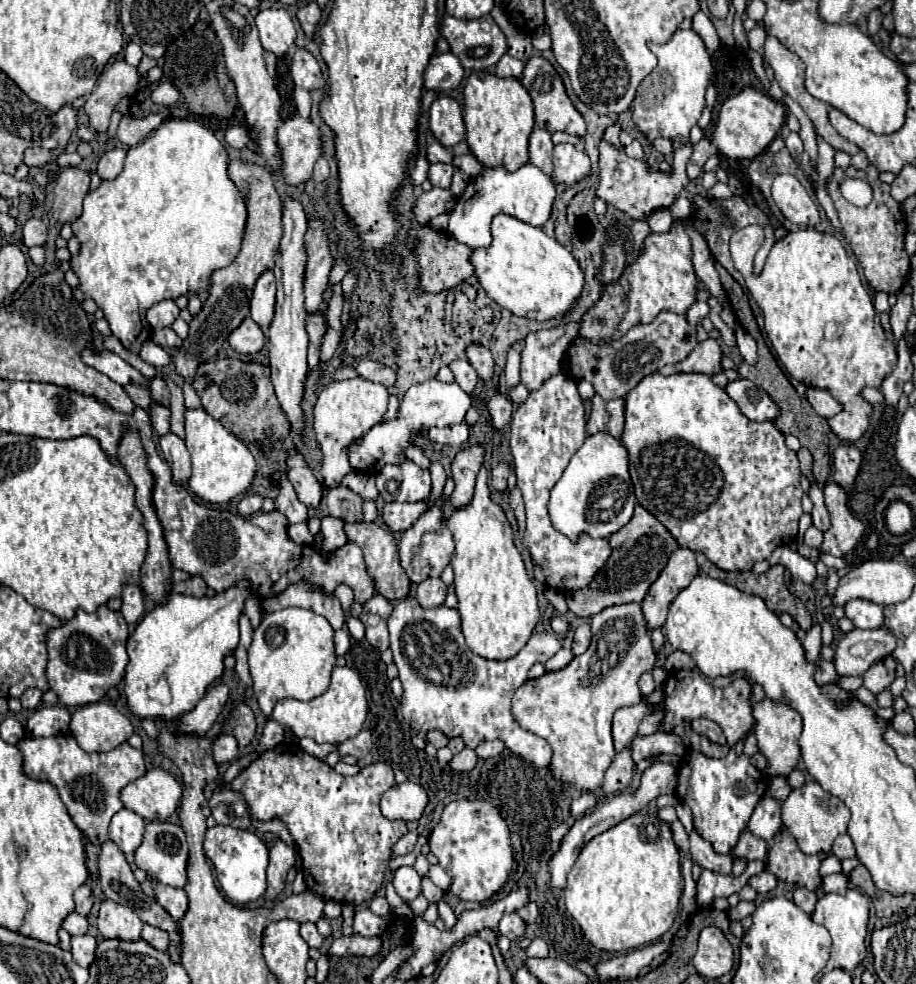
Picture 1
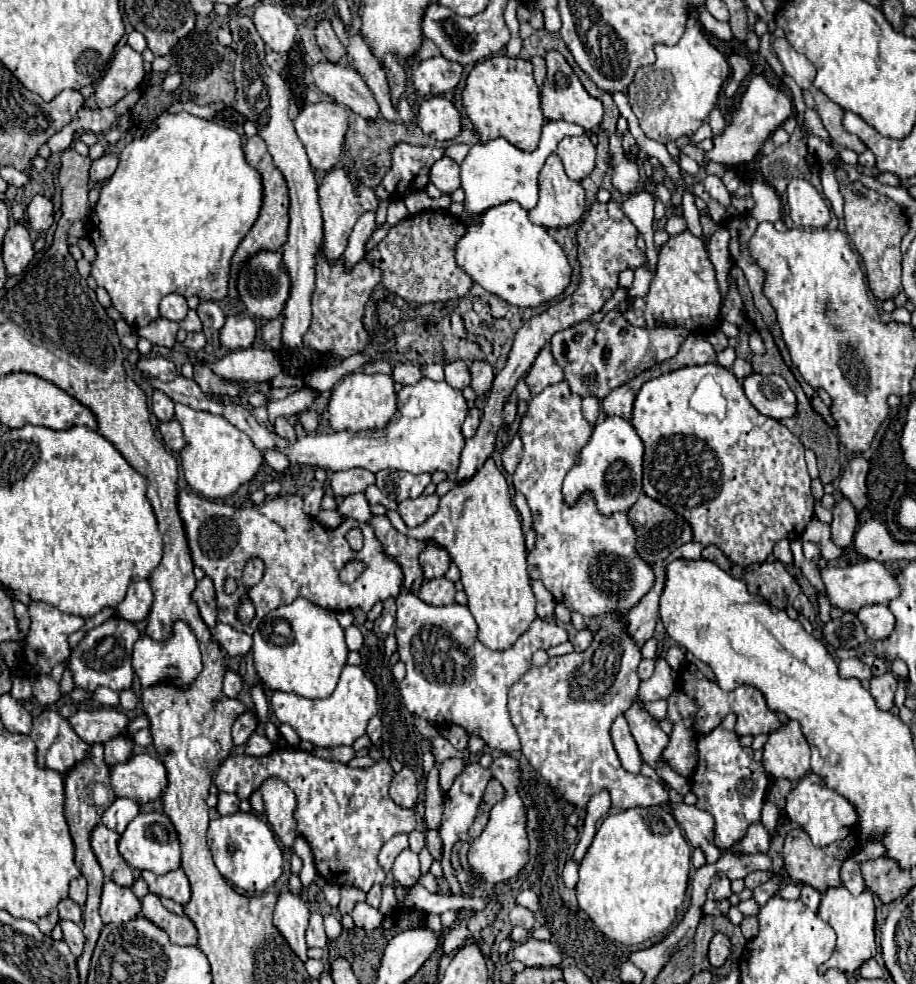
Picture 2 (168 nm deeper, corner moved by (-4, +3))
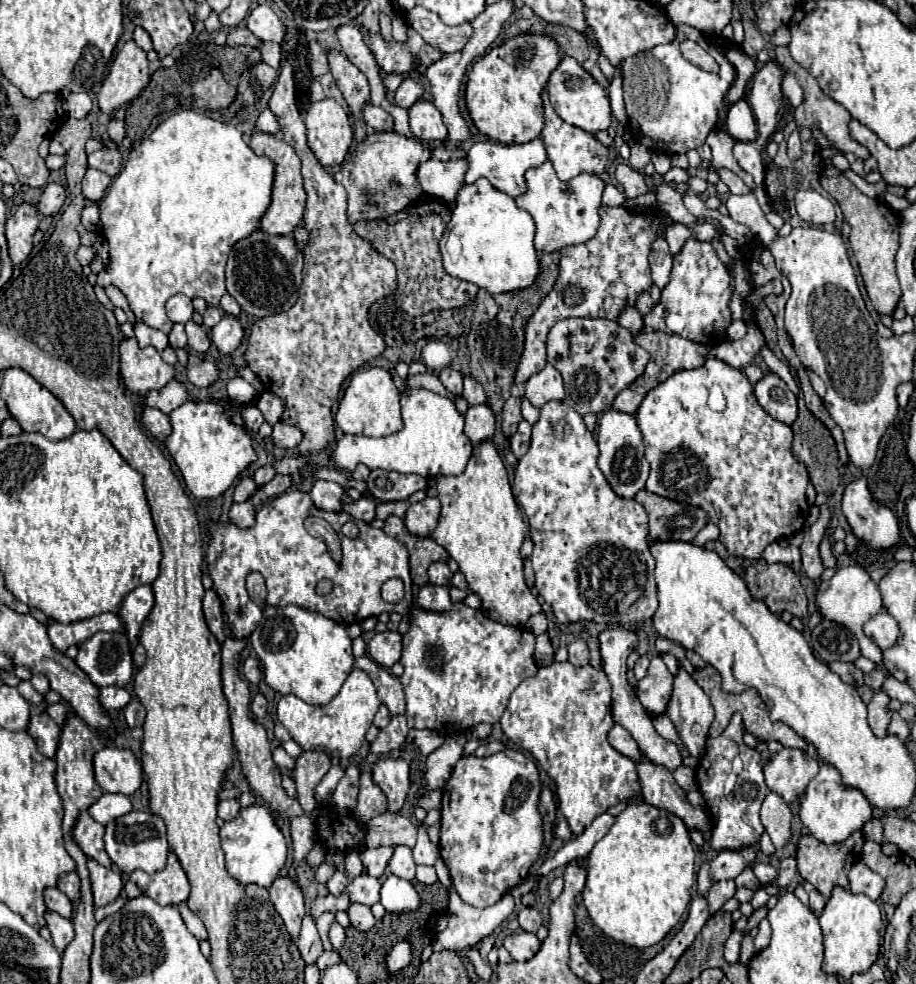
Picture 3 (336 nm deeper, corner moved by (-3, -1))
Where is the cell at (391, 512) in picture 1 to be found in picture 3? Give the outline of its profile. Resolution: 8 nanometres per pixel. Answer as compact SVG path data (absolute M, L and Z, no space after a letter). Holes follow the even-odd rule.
M426 498L422 502L412 504L406 510L404 524L412 534L428 536L436 528L438 516L440 516L440 500L438 498Z

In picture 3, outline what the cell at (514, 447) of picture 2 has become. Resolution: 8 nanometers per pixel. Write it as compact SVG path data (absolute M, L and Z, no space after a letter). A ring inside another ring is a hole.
M522 420L518 424L516 434L510 438L510 450L514 452L516 458L522 458L526 454L528 446L530 446L530 432L532 432L532 426L526 420Z

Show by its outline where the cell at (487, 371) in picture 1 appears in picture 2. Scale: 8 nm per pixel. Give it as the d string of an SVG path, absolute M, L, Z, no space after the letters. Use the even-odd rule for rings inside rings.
M471 362L469 364L469 372L471 372L471 388L477 394L477 398L485 396L491 390L495 372L487 362Z

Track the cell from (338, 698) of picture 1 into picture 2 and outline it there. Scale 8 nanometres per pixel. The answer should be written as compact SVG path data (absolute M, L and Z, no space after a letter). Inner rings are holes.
M345 666L339 678L335 692L325 700L309 700L297 694L275 692L271 698L273 712L279 722L293 726L301 740L311 742L319 748L335 748L335 746L351 746L359 736L365 734L367 722L377 714L377 688L365 676L359 666Z

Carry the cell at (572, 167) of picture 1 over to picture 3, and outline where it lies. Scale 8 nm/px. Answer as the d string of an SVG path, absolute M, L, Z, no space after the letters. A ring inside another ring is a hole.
M542 90L542 104L544 104L544 120L546 126L542 130L542 138L546 144L546 152L548 152L548 160L554 164L554 170L558 174L560 180L568 182L572 178L576 178L578 174L602 174L606 160L608 160L608 148L602 146L600 142L596 142L596 138L576 126L566 124L550 106L548 100L548 90Z

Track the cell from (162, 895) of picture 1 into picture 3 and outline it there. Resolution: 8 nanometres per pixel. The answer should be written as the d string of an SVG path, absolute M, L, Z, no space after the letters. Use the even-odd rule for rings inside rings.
M170 852L168 856L168 864L164 870L156 872L156 874L146 874L146 872L132 872L130 874L130 880L138 884L138 888L150 896L152 900L156 900L158 904L166 906L176 906L176 904L182 904L188 900L188 892L190 892L190 886L188 886L188 878L186 878L186 872L182 870L178 858Z

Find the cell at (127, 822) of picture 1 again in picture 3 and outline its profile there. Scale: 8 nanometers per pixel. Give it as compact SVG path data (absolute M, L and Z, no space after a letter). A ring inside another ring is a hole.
M104 794L88 810L88 814L100 824L108 824L108 822L112 822L128 812L132 812L132 804L126 796L120 796L120 794Z

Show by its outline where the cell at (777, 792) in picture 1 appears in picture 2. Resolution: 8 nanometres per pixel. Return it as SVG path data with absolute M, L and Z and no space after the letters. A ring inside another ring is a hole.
M719 878L707 892L707 898L709 900L725 900L729 898L733 892L731 892L731 882L729 878Z

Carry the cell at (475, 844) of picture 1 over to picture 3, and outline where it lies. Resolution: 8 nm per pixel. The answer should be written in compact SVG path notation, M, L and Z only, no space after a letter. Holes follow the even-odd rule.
M512 748L488 758L462 756L454 766L448 784L442 790L442 828L440 828L440 856L444 858L454 888L460 898L478 908L496 904L512 886L520 884L542 848L542 816L538 812L540 776L532 758Z

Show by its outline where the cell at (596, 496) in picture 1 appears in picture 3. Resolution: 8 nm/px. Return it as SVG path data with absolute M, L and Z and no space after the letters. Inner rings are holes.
M616 410L604 412L602 418L598 420L598 448L600 448L598 468L606 476L610 488L616 492L616 496L624 500L634 498L636 492L644 488L644 482L648 478L648 468L650 468L644 456L644 440L638 430L636 418Z

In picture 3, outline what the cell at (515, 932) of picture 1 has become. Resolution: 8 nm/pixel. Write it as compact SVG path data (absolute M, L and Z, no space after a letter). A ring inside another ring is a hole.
M524 908L518 912L518 922L520 922L522 930L536 932L542 926L542 916L536 908Z

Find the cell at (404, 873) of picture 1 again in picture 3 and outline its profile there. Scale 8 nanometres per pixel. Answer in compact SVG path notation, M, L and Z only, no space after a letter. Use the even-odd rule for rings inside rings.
M396 846L396 852L390 860L390 872L398 878L404 878L404 880L414 880L416 876L416 864L414 864L414 858L412 858L412 850L410 848L404 848L404 846Z

